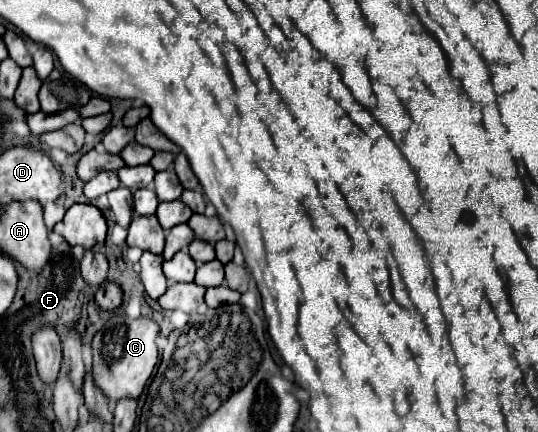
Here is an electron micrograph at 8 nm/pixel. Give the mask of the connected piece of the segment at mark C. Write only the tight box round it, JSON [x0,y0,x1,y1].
[92,315,158,407]

